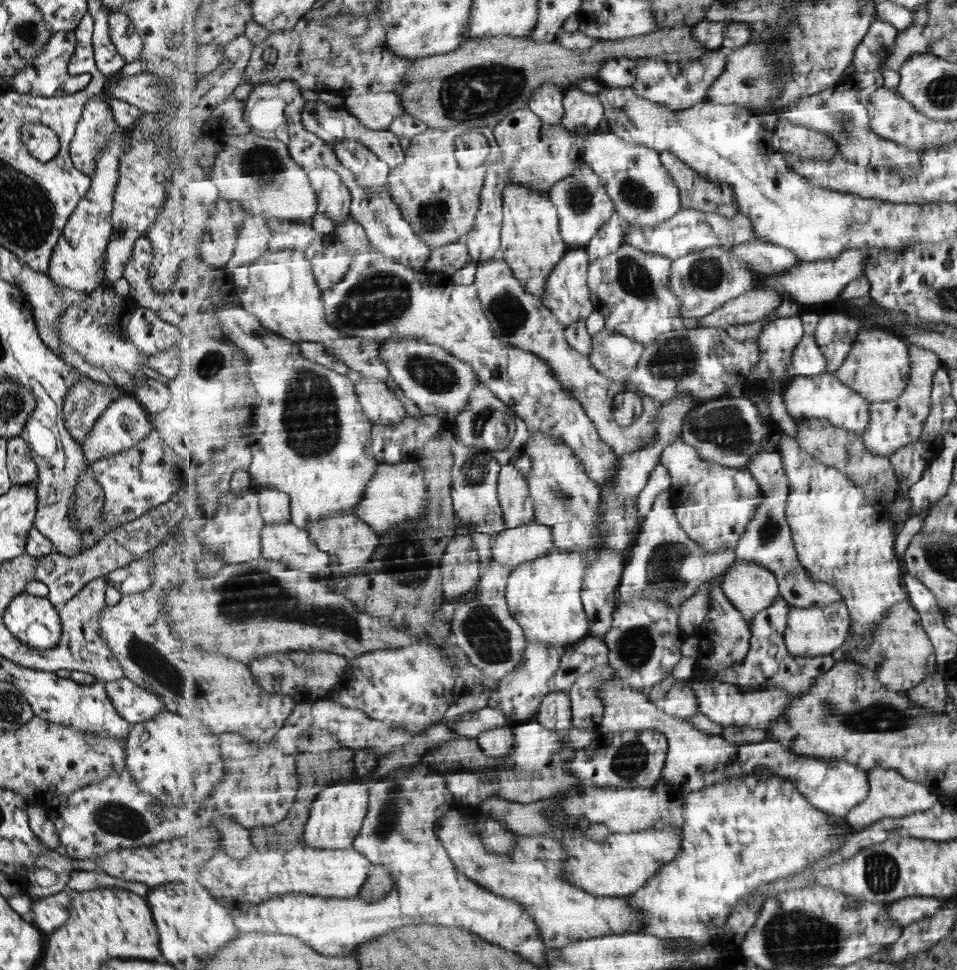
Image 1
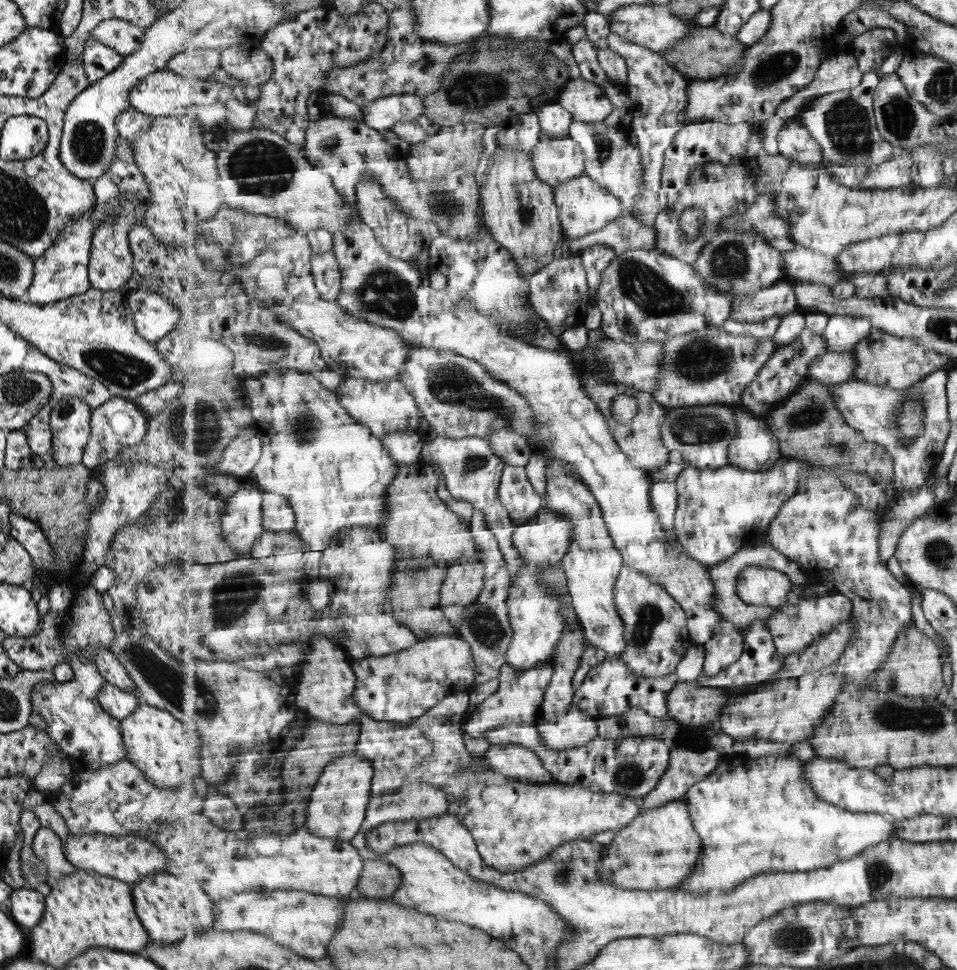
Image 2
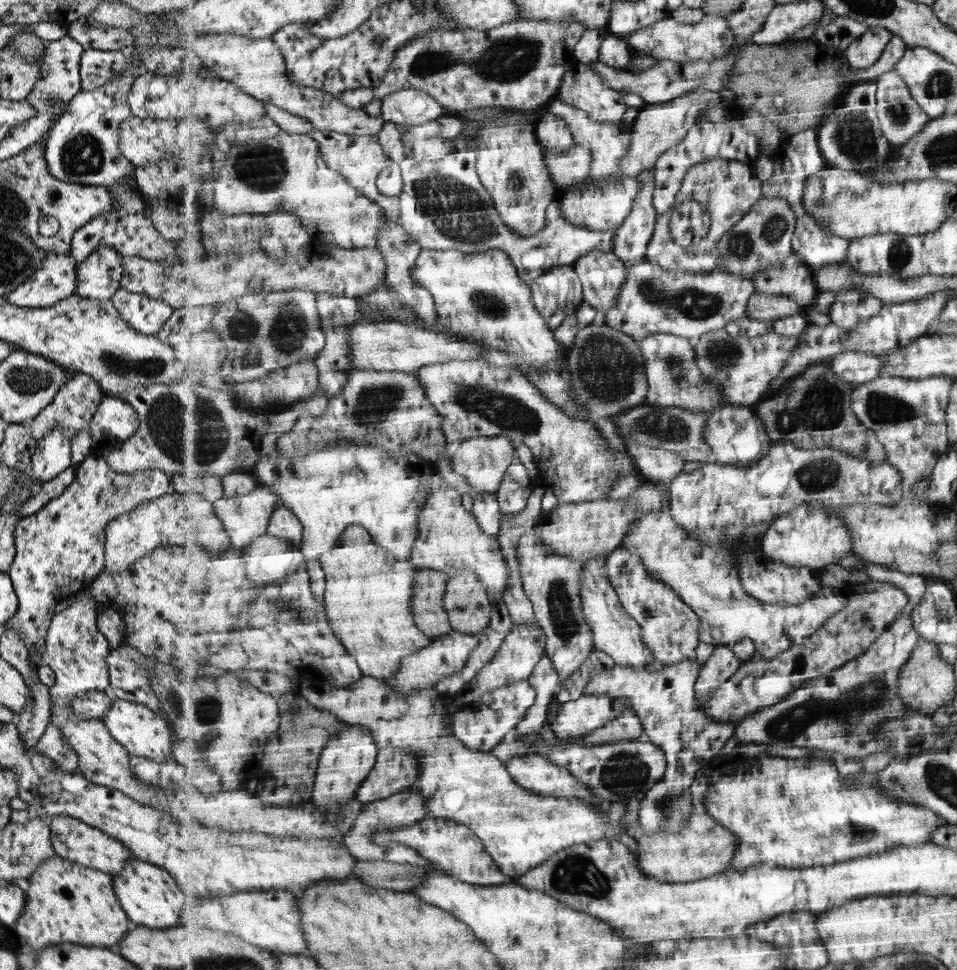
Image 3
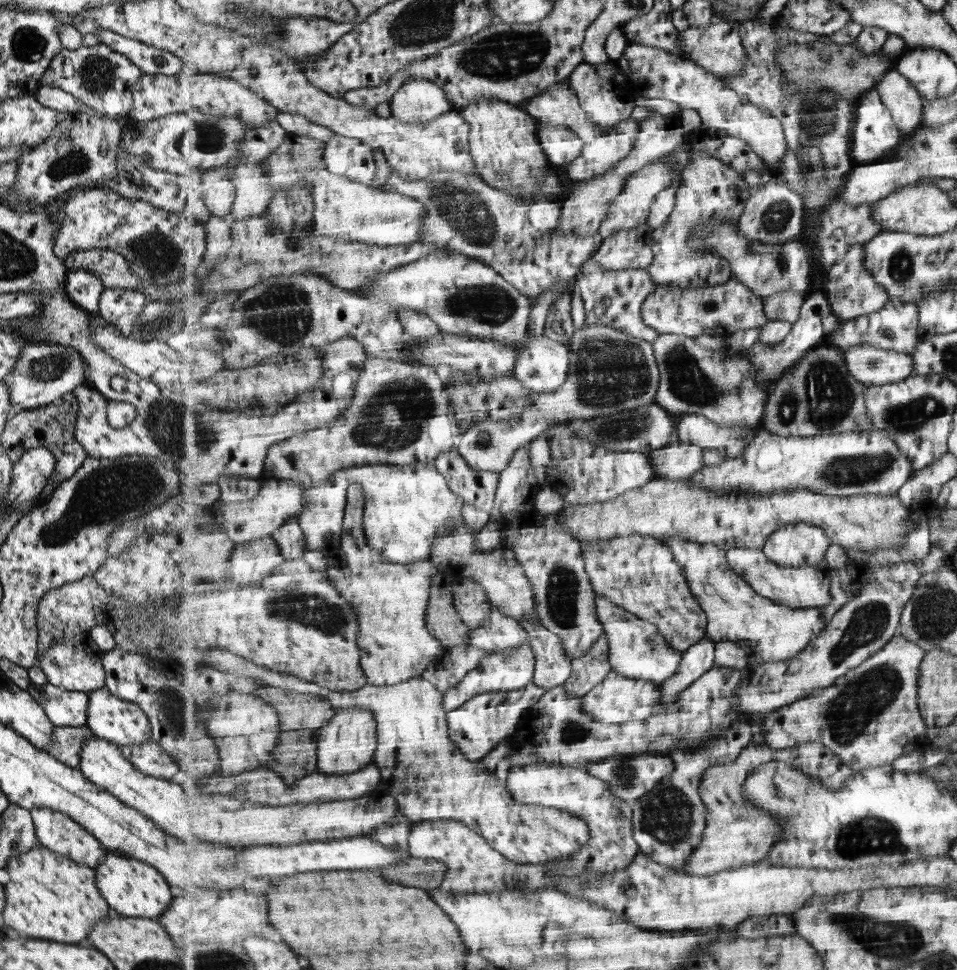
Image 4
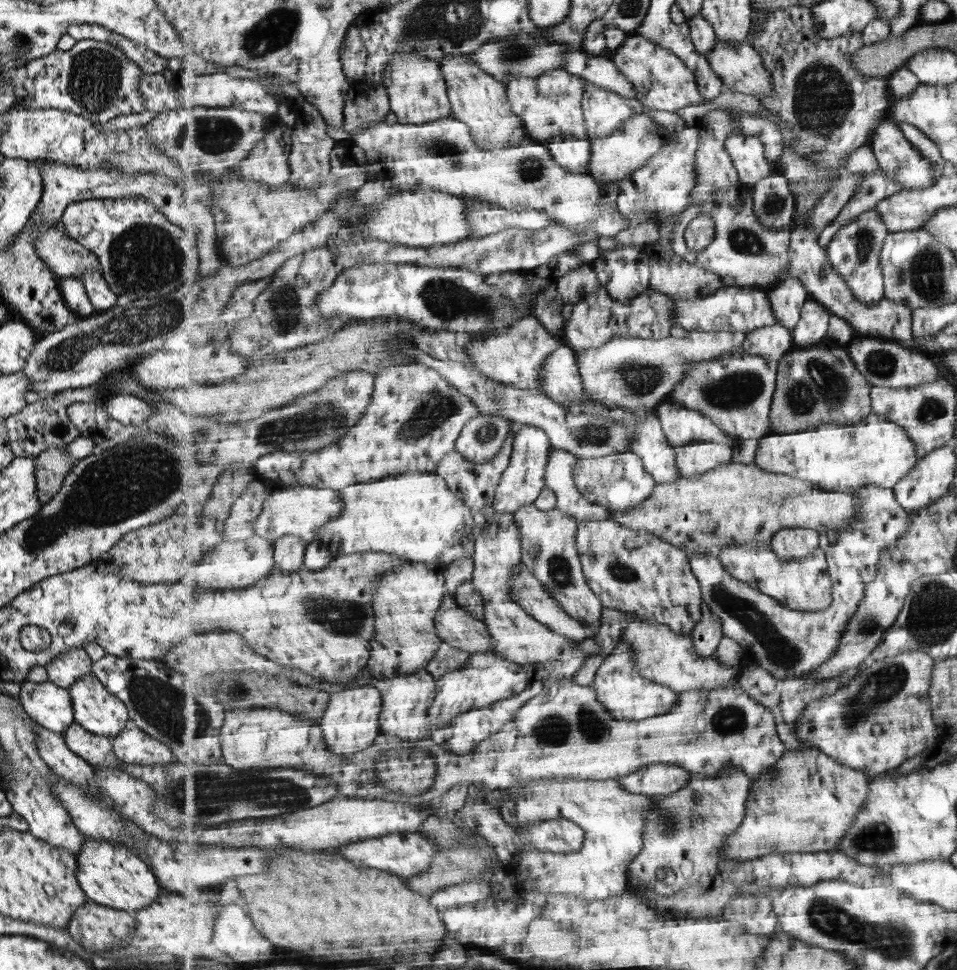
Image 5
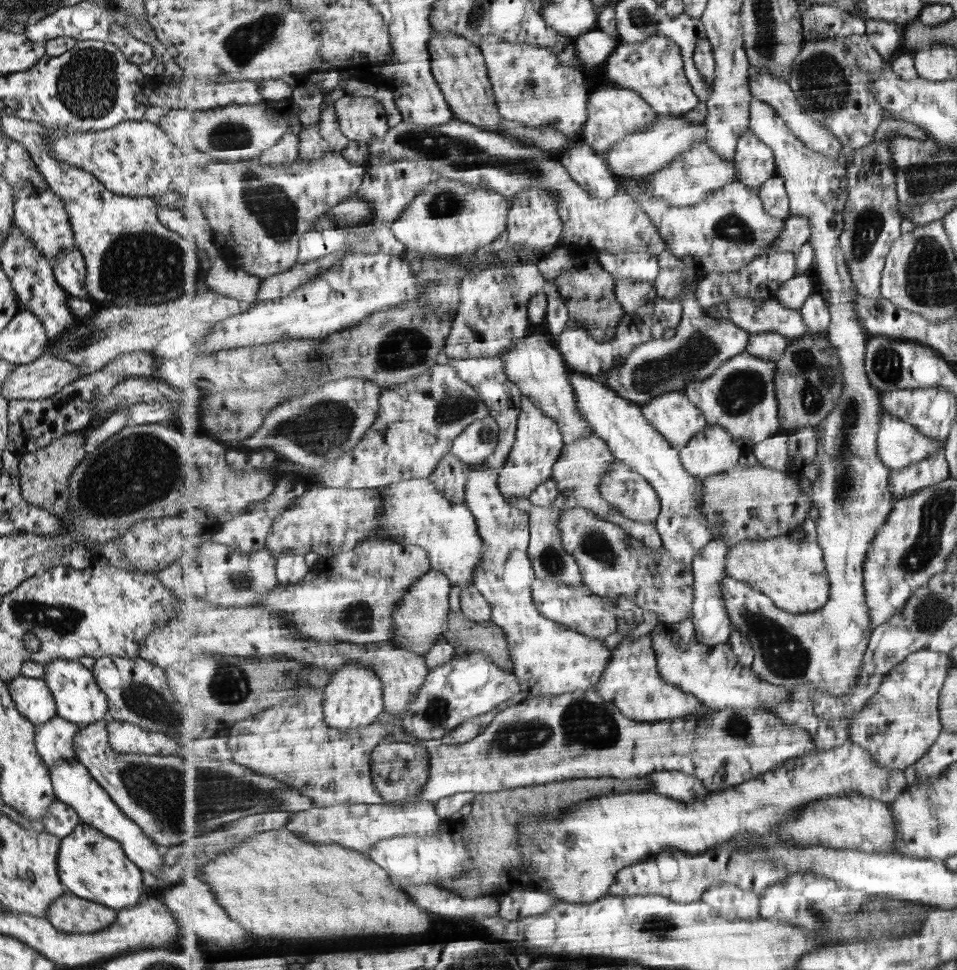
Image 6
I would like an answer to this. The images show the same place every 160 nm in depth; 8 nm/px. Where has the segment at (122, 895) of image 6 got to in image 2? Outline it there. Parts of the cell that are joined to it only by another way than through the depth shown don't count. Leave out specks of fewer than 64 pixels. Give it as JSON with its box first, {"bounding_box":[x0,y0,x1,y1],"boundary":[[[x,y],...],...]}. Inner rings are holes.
{"bounding_box":[133,872,217,944],"boundary":[[[165,872],[141,877],[133,888],[133,909],[147,933],[148,940],[171,944],[187,935],[199,935],[201,931],[217,928],[217,908],[199,881],[187,882]]]}

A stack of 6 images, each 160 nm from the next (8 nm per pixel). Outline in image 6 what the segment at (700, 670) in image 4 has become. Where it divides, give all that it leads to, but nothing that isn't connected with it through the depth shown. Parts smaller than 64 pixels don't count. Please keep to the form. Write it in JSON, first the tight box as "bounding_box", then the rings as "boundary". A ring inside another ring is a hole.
{"bounding_box":[691,538,733,646],"boundary":[[[717,538],[708,547],[703,548],[692,564],[692,571],[696,577],[696,599],[691,610],[691,619],[696,626],[697,638],[703,644],[713,646],[723,644],[729,641],[732,635],[733,624],[722,593],[722,582],[728,576],[726,560],[731,549],[727,542]]]}

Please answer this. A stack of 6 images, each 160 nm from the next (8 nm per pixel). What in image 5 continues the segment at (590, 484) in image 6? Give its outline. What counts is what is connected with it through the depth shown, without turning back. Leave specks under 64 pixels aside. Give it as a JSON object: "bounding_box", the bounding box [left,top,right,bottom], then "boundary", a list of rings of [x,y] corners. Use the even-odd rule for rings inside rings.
{"bounding_box":[545,449,609,522],"boundary":[[[553,449],[545,472],[545,484],[556,492],[559,510],[578,522],[609,517],[609,510],[595,504],[579,491],[575,484],[575,465],[581,458],[561,449]]]}

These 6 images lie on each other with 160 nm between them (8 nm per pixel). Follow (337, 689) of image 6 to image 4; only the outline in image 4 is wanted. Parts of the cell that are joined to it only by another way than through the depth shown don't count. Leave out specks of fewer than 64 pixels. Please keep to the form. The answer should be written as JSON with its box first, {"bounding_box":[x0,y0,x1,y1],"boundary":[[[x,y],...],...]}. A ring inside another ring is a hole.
{"bounding_box":[318,707,378,775],"boundary":[[[353,707],[337,711],[318,738],[318,772],[326,775],[348,775],[375,763],[378,747],[378,722],[373,711]]]}

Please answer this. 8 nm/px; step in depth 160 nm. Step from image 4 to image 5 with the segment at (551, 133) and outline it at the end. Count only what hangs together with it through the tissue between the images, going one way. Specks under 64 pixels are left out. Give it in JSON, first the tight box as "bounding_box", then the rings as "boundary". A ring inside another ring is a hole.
{"bounding_box":[545,134,592,174],"boundary":[[[560,134],[545,143],[553,158],[563,167],[577,174],[590,174],[592,141],[573,135]]]}

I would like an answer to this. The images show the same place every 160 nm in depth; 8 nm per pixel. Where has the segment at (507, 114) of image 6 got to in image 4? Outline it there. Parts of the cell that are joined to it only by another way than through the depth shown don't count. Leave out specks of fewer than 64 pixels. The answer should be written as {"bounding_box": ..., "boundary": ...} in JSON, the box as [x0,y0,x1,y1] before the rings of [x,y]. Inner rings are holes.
{"bounding_box":[522,81,605,142],"boundary":[[[568,81],[554,84],[543,95],[529,99],[522,108],[533,116],[539,127],[553,124],[569,128],[586,142],[605,134],[605,130],[588,117],[577,91]]]}

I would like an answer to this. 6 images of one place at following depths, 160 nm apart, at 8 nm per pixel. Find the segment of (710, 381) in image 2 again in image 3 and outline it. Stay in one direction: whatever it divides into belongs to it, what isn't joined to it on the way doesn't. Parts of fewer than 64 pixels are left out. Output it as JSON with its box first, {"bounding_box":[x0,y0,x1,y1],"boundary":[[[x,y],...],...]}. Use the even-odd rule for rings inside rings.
{"bounding_box":[694,329,800,407],"boundary":[[[725,329],[711,331],[694,341],[698,365],[708,381],[720,386],[729,405],[755,407],[800,345],[800,335],[784,337],[773,332],[748,338],[731,336]]]}

